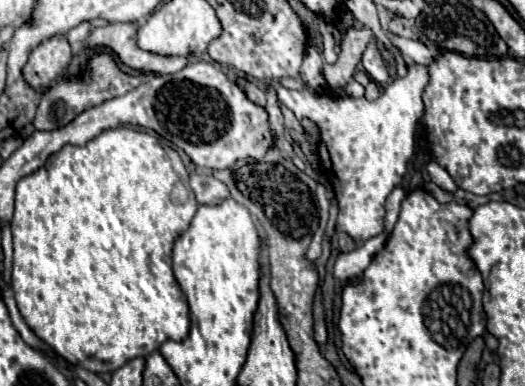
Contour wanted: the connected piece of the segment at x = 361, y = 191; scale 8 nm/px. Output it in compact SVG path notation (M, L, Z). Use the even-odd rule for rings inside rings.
M412 65L406 73L406 77L394 79L376 101L366 101L364 97L330 97L328 93L318 95L310 93L306 89L292 91L292 89L278 89L278 101L294 111L298 119L312 119L320 127L320 167L330 175L332 187L336 191L336 199L340 205L336 229L344 231L356 241L364 243L372 239L374 235L380 235L384 231L384 201L390 195L394 187L401 184L408 164L414 156L414 133L424 117L424 103L422 93L430 81L428 67L424 65Z

